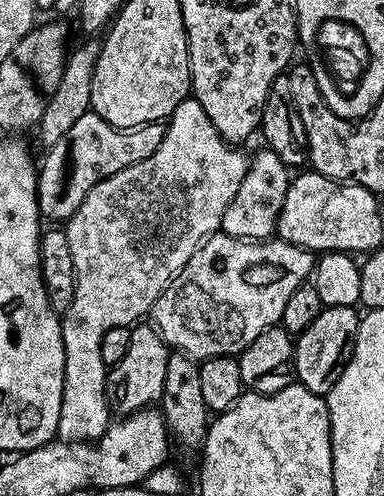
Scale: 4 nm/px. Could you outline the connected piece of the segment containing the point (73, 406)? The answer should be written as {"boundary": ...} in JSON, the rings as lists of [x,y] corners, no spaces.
{"boundary":[[[188,98],[168,117],[164,142],[160,142],[156,154],[144,158],[144,162],[132,162],[132,166],[124,166],[120,174],[96,182],[84,202],[80,202],[76,214],[65,221],[68,246],[72,246],[72,266],[76,266],[76,294],[72,294],[72,306],[60,316],[64,338],[64,394],[57,439],[93,442],[102,437],[112,422],[106,397],[108,365],[100,354],[100,342],[104,342],[108,330],[130,328],[139,323],[188,258],[221,229],[224,210],[228,210],[232,198],[236,198],[236,190],[240,190],[240,182],[244,182],[248,156],[242,151],[241,147],[228,143],[216,126],[212,126],[198,100]]]}

